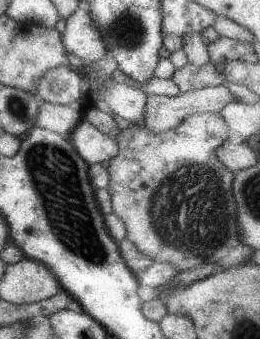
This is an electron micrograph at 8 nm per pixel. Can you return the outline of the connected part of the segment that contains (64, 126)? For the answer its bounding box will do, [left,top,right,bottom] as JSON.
[35,99,80,137]

